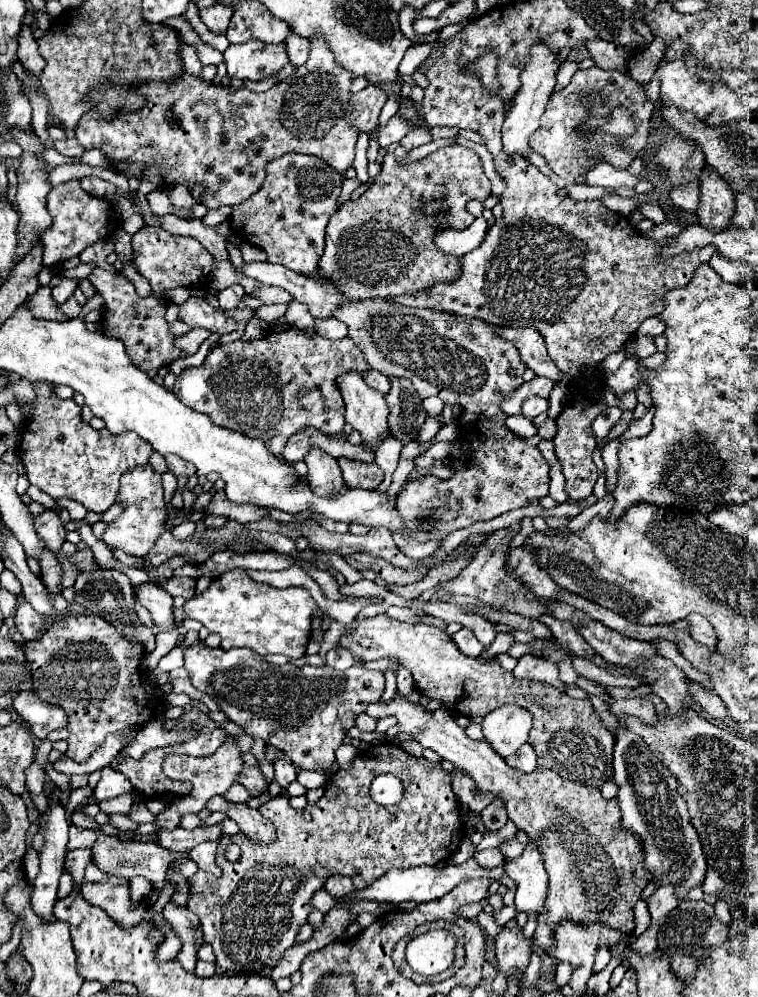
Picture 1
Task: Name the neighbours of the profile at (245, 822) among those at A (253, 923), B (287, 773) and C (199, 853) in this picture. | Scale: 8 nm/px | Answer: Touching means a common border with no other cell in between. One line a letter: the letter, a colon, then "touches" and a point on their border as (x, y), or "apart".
A: touches (273, 827)
B: apart
C: apart

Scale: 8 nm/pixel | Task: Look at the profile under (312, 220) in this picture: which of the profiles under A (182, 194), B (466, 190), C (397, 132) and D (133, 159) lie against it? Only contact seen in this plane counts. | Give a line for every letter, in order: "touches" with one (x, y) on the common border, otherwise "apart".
A: apart
B: touches (324, 242)
C: apart
D: touches (285, 154)

